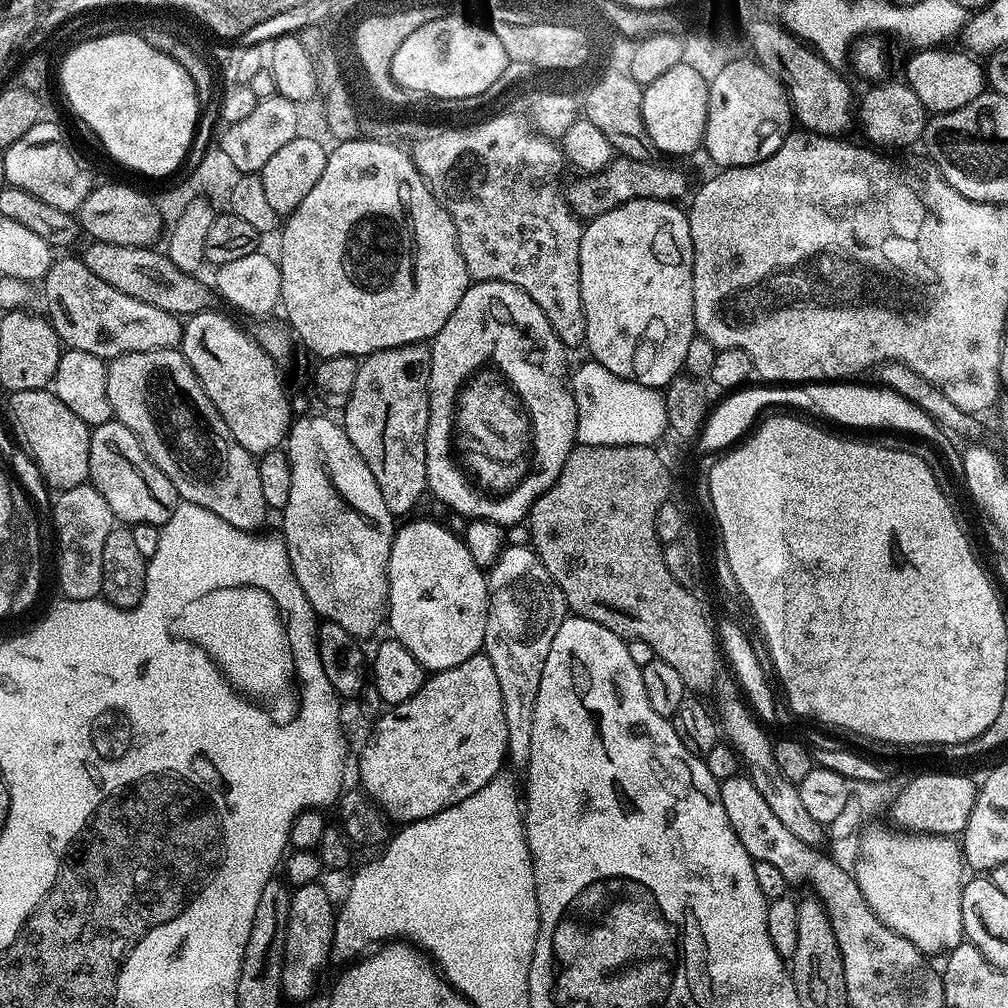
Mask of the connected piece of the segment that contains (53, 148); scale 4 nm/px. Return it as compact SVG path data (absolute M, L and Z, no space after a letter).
M35 124L18 142L3 149L4 176L13 188L28 191L42 202L50 203L59 210L75 213L92 192L92 172L64 145L64 136L56 124Z

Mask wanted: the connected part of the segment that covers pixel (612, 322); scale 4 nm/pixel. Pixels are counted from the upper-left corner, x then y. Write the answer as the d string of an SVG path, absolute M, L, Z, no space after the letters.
M631 200L583 225L581 298L591 359L623 379L663 390L681 375L686 350L697 335L692 281L692 239L683 207L666 200Z

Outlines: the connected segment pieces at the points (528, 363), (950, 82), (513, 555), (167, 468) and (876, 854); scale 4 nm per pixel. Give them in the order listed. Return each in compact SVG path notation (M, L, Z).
M482 281L469 283L466 294L462 294L462 302L458 302L458 310L446 318L446 326L438 330L438 334L430 341L432 365L428 379L428 425L426 426L426 478L428 492L436 495L448 508L453 508L460 516L468 516L472 520L489 520L495 524L511 526L525 519L532 504L558 478L566 458L571 454L576 437L576 406L570 387L570 368L566 347L547 321L546 314L538 306L538 302L530 298L523 289L510 282Z
M944 46L921 48L913 51L908 60L908 77L906 83L918 96L918 101L929 113L949 112L974 102L986 90L986 68L979 64L975 55L967 51L947 52Z
M507 545L498 562L488 572L488 608L486 618L486 634L483 651L490 658L494 674L497 675L498 686L501 687L503 713L506 719L507 746L509 761L520 766L527 765L530 754L531 730L533 729L534 702L537 698L538 685L541 682L546 655L554 642L568 607L561 587L550 577L546 566L542 565L535 551L524 546Z
M166 348L123 353L108 364L106 394L110 394L113 417L135 434L154 466L158 466L158 470L170 478L177 497L183 503L202 506L235 528L259 529L259 524L263 522L264 515L269 515L270 509L266 498L262 498L257 457L238 446L234 434L230 434L230 426L222 422L222 414L216 412L214 402L210 402L183 351Z
M872 828L861 838L854 867L858 886L870 910L887 928L914 942L922 953L947 954L965 939L962 890L966 865L961 845L946 836L896 831L900 832Z

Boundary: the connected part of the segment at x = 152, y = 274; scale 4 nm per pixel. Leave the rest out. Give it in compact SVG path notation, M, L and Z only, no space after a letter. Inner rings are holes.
M97 240L89 243L89 248L82 253L85 266L95 277L102 278L107 285L131 298L136 298L147 305L161 307L179 318L187 318L213 307L214 293L207 283L199 280L200 276L184 272L163 252L155 252L155 247L135 248L118 246L114 242Z

